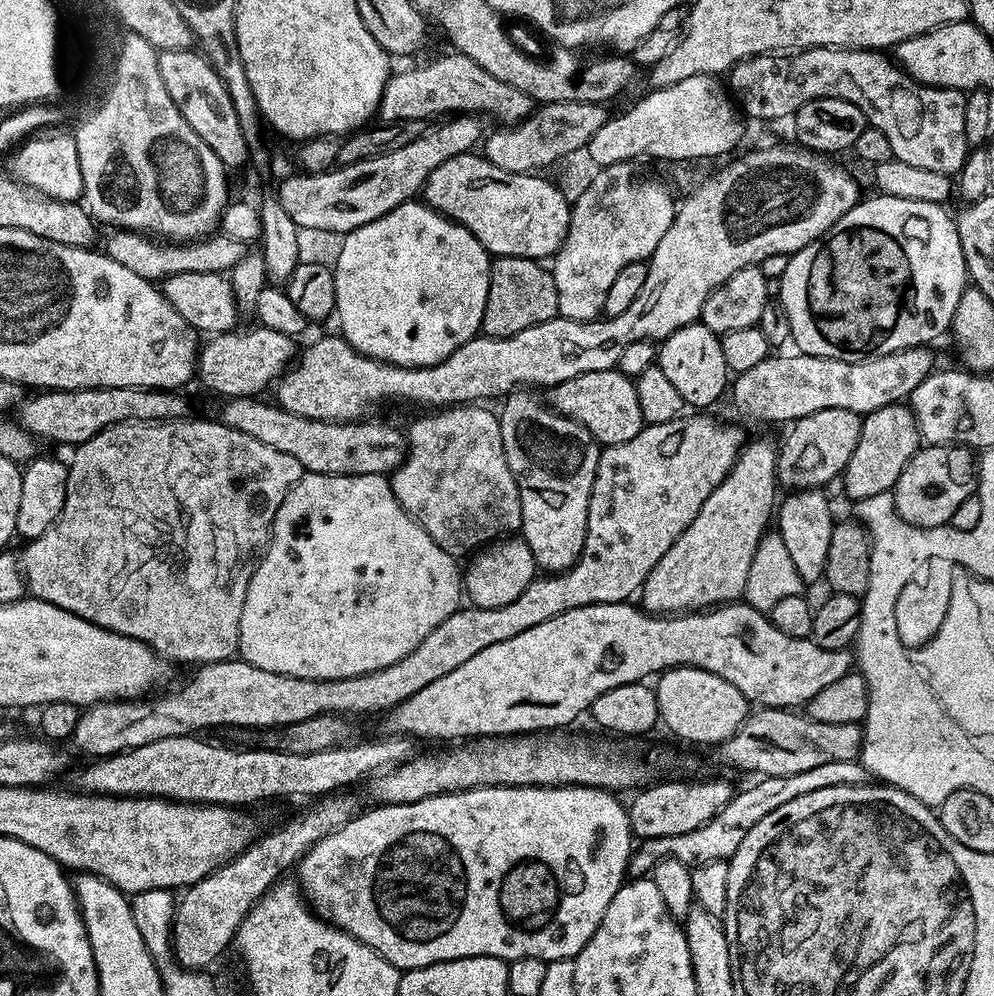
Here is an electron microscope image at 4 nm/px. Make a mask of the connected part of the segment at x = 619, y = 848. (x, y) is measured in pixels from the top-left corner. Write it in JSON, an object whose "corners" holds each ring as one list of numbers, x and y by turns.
{"corners":[[566,784,558,788,471,788,465,792,422,798,409,804,372,806,369,812,353,815,337,832,326,834,326,838,314,842,314,846,300,857,294,873,300,879,300,888,309,905,324,908,323,915,330,918,337,928,350,933,355,940,361,940,382,959,401,970,425,968,467,956,493,956,505,962,518,958,542,958,549,962,571,960,580,953,582,946,586,946,586,942,590,942,606,914,606,906,610,906,614,894,618,894,628,876,628,860,634,851,632,824,628,821,627,807,616,799,613,793,602,788]]}

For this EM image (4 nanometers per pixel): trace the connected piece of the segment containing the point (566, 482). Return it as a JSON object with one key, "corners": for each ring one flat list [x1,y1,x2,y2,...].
{"corners":[[517,390,508,393,503,397,501,408,498,408,500,418,500,429,502,430,502,450,506,454,506,462,510,466,510,470,516,479,518,486,518,494,522,502,522,538,530,546,530,550,534,554,534,562,537,569,543,570,548,574,564,572,567,568,572,568,576,564,576,560,582,554,584,549,584,539,586,538,586,522,588,521,588,507,590,506,590,494,594,486,594,474,598,470,598,458,600,457,602,448,596,443,595,438,590,434,590,430,586,430,586,426,582,426,578,421,563,416,560,412,553,412,551,407,543,399,540,400,535,396,537,393,532,390]]}

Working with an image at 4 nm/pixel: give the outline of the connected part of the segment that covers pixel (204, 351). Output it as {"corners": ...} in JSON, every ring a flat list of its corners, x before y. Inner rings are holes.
{"corners":[[255,326,249,332,233,330,221,332,207,337,208,340,199,345,196,358,195,375,212,392,217,392,220,398,233,396,259,397,264,391,284,375,286,369,293,363,293,337,278,334,278,330,270,330,263,326]]}

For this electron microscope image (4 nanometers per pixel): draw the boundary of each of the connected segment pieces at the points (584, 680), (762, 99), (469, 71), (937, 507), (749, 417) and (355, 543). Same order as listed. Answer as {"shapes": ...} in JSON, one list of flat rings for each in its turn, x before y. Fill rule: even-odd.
{"shapes":[[[606,602,605,604,578,606,574,610,554,614,554,618,546,618,546,622,542,622,538,626,530,626,530,630,525,630,523,634,517,634,515,638,506,638,506,642,497,642,494,646,486,646,486,650,482,650,479,654,474,654,474,658,462,662,462,666,450,670,450,674,442,674,442,678,430,682,430,686,422,686,422,690,418,690,418,694,410,694,410,698,406,698,401,704,387,711,383,717,383,720,385,719,385,729,383,731,390,736,406,736,415,738,417,741,420,739,464,742,467,741,464,740,467,736,476,736,472,738,507,738,521,734,544,734,549,730,564,730,567,729,564,728,567,724,574,723,583,712,585,715,591,709,594,698,598,698,598,694,606,694,606,690,614,690,614,686,639,684,647,681,649,679,647,676,653,675,652,677,655,677,657,674,667,672,670,668,701,668,710,674,718,674,718,678,726,678,726,682,730,682,730,686,736,687,747,698,749,705,752,706,800,710,810,702,810,698,814,698,814,694,819,694,825,686,838,682,838,678,842,678,847,672,853,671,854,656,848,648,826,650,815,644,810,638,803,640,802,638,790,638,790,634,782,634,782,630,778,630,778,626,774,626,765,613,758,611,757,608,752,608,746,602,722,604,715,608,683,614,653,614,645,612,643,607,632,602,622,604]],[[801,48,787,54,752,56,736,63,730,79,731,95,745,117,753,116,756,120,792,118,806,102,842,98,854,102,869,125,886,134,893,157,910,166,938,170,938,174,952,178,962,170,970,151,966,142,965,93,956,88,919,84,891,55,880,50]],[[455,50,449,53,449,56,428,60,417,68,393,71,380,99,379,119,386,124,399,124,401,120,427,121,428,116,440,118,445,114,483,114,500,120,496,122,501,125,511,126,532,115,534,101,522,94,522,90,514,90,514,86,494,78,494,74,482,70,474,58,466,58]],[[934,444,921,447,910,458,906,470,898,478,892,492,896,513,907,524,919,528,943,528,958,510,958,502,966,502,978,488,978,460,973,449,958,444]],[[928,346,907,348,849,364,838,358,769,354,758,366,739,373,731,381,732,412,744,426,772,424,775,420,795,422,818,410,854,410,867,414,887,404,907,401,918,382,934,370,932,350]],[[309,472,292,487,290,494,286,494,282,506,276,511,272,523,272,535,268,538,268,547,264,549,264,555,260,557,259,564,252,571,240,619,239,659,258,666,258,670,270,670,274,674,286,674,303,680,341,680,370,674,386,666,394,666,394,662,406,658,406,654,410,654,410,650,414,650,414,646,418,646,418,642,422,642,422,638,426,638,426,634,430,634,434,626,446,622,446,618,450,618,450,614,454,614,456,609,461,607,462,572,459,567,456,569,456,564,458,564,457,557,442,550,442,546,438,546,438,542,434,542,434,538,430,538,430,534,426,534,426,530,422,530,422,526,418,526,414,518,410,518,410,514,400,505,398,498,394,498,392,482,388,476,378,474,327,476],[352,582,356,586,374,586,374,600,386,606,386,616,392,616,386,622,398,618,398,614,404,614,406,610,406,622,410,626,410,642,386,642,388,652,362,652,362,656,358,654,352,656]]]}

